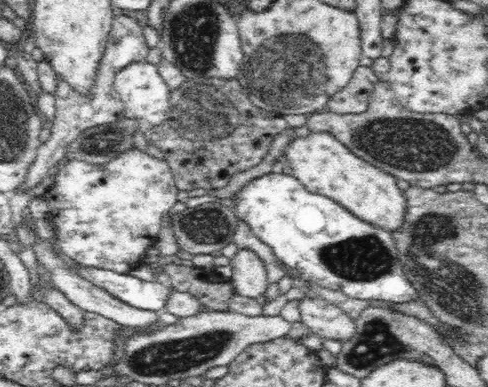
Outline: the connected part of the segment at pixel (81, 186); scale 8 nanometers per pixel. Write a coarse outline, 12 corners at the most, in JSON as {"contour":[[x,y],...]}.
{"contour":[[143,149],[69,160],[41,197],[69,262],[143,263],[179,191]]}

